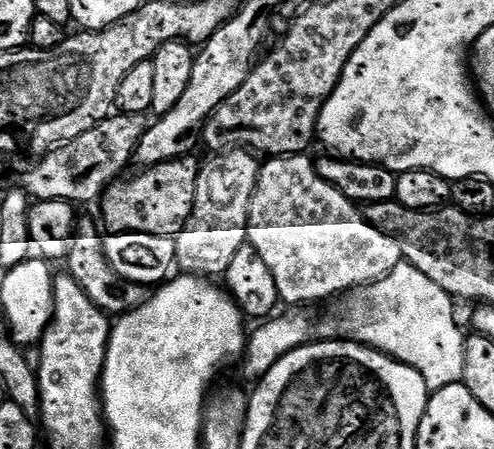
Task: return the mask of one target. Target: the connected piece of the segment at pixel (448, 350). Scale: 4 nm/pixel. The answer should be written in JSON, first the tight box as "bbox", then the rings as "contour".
{"bbox":[240,262,466,393],"contour":[[[403,262],[375,284],[351,291],[345,300],[346,305],[339,316],[313,320],[302,313],[305,311],[290,310],[287,316],[275,315],[259,323],[262,325],[255,332],[253,329],[249,333],[244,359],[240,364],[247,378],[251,382],[261,380],[268,374],[268,370],[272,370],[272,366],[276,366],[276,362],[280,362],[280,358],[292,350],[303,348],[311,341],[337,340],[342,337],[412,366],[412,370],[422,375],[431,393],[440,391],[444,386],[462,383],[466,336],[454,317],[456,300],[440,290],[440,286],[436,286],[428,274],[420,274],[416,266]]]}

